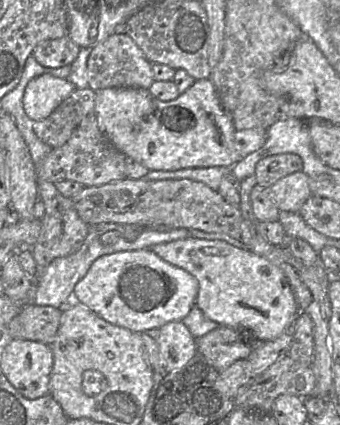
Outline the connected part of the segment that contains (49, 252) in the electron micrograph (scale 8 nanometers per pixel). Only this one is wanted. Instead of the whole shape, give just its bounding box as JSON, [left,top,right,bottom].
[32,181,89,269]

